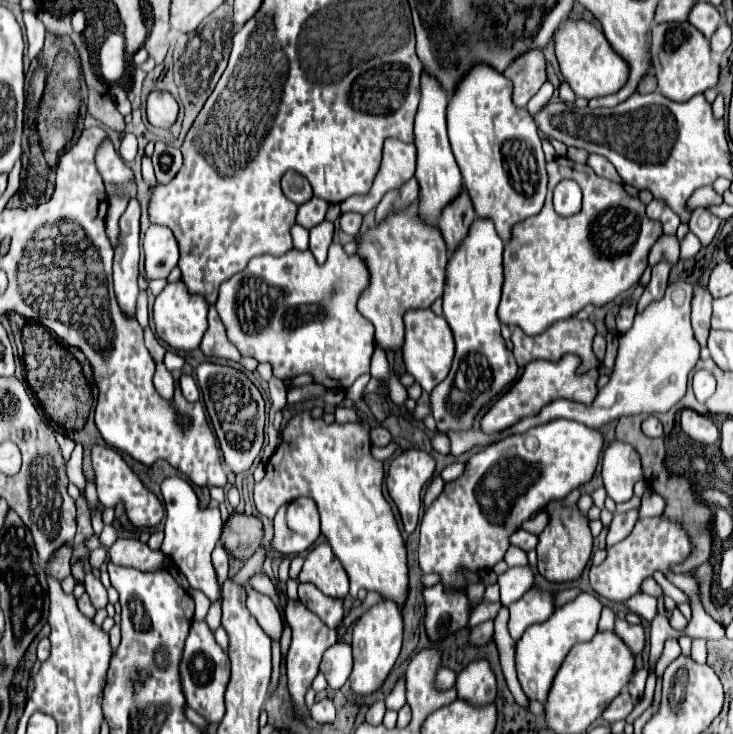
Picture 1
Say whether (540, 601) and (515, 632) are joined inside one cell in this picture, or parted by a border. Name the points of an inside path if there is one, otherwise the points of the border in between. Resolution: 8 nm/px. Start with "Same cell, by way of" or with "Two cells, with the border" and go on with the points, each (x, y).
Same cell, by way of (529, 618)

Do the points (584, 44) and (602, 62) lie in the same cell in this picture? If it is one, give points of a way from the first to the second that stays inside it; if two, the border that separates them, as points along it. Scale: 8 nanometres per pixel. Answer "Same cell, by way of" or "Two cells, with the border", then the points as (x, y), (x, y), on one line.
Same cell, by way of (591, 66)

